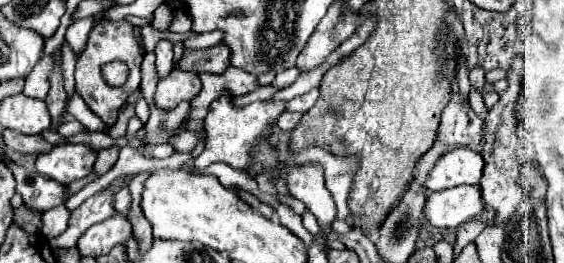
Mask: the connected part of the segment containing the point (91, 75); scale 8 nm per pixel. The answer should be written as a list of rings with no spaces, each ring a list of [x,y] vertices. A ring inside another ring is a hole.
[[[101,21],[89,35],[89,41],[85,45],[85,49],[79,53],[77,65],[75,65],[75,89],[77,93],[85,99],[85,103],[89,105],[89,109],[105,123],[105,125],[115,125],[119,109],[127,103],[127,97],[139,87],[141,83],[141,51],[139,45],[133,37],[133,27],[127,21]],[[109,61],[125,61],[129,67],[129,77],[125,81],[125,85],[121,87],[111,87],[101,79],[101,65],[109,63]]]

